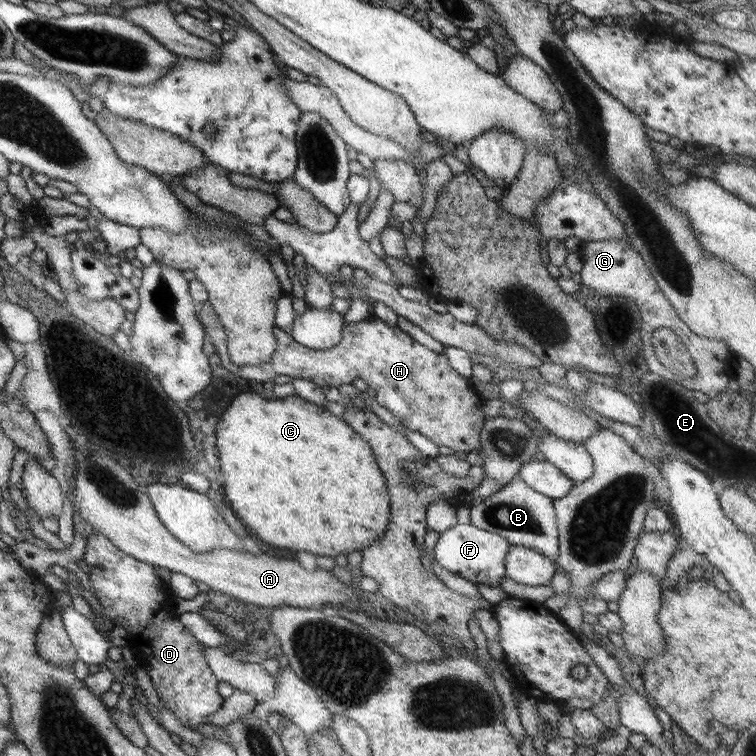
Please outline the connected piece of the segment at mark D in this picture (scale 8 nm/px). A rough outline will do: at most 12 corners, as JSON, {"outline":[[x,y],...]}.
{"outline":[[86,540],[88,581],[182,725],[223,706],[152,564]]}

